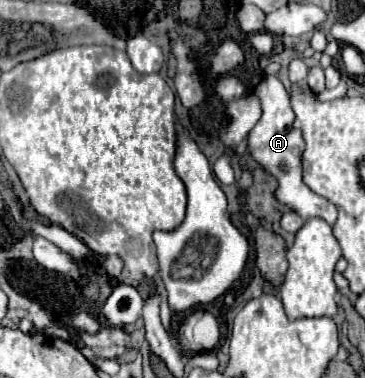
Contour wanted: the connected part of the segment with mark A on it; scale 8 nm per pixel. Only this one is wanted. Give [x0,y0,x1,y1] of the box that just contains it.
[249,75,337,225]

